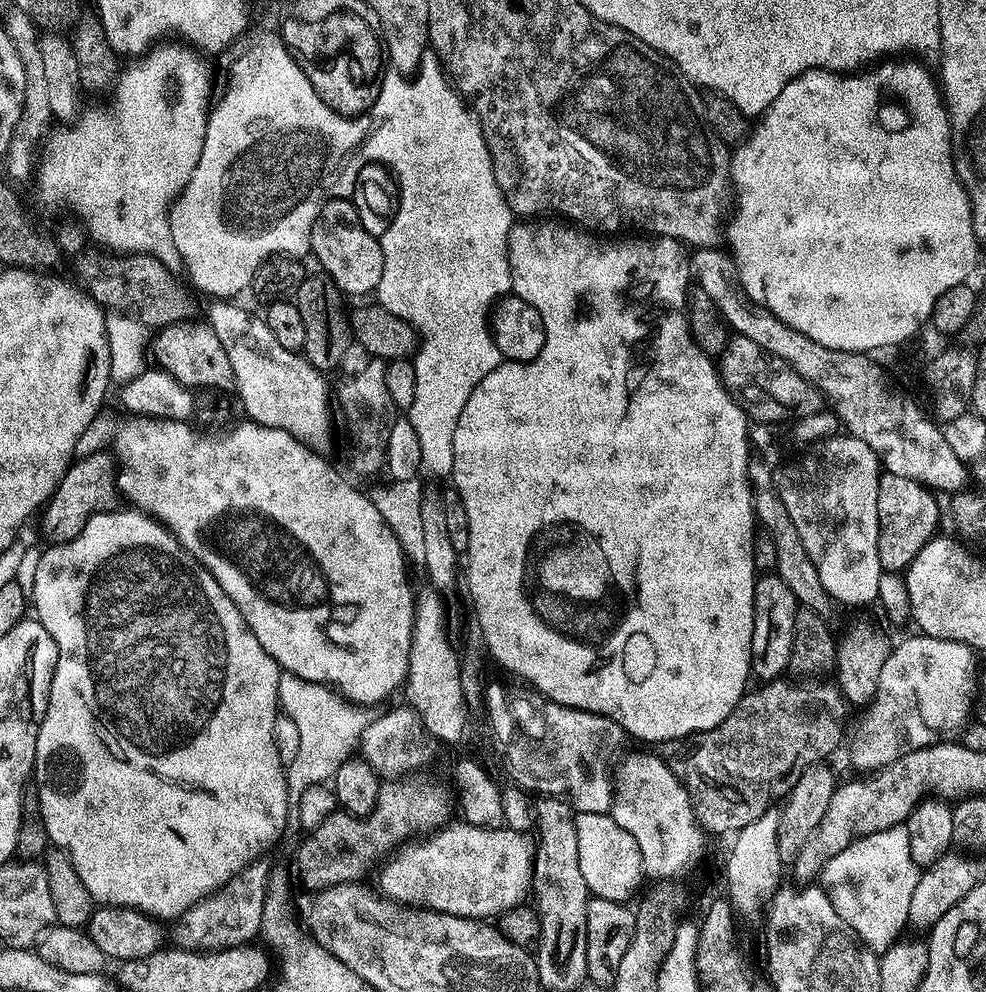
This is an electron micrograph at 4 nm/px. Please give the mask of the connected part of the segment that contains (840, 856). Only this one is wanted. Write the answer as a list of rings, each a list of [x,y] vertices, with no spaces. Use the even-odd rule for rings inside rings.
[[[901,823],[884,831],[878,831],[876,833],[854,839],[854,841],[848,847],[826,861],[820,873],[820,884],[821,887],[824,888],[824,890],[828,893],[828,897],[831,899],[831,904],[834,906],[834,910],[837,911],[838,916],[856,932],[857,936],[861,940],[861,943],[863,943],[865,947],[871,949],[873,952],[882,954],[889,948],[889,946],[896,943],[903,933],[901,931],[903,930],[905,924],[907,926],[909,923],[910,902],[912,901],[912,895],[914,895],[914,890],[916,890],[916,884],[919,882],[921,873],[922,870],[920,865],[913,860],[913,856],[910,854],[910,836],[908,827],[907,825]]]

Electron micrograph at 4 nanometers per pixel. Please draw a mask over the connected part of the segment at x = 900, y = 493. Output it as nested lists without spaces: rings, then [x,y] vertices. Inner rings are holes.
[[[885,471],[878,482],[878,558],[884,572],[903,573],[914,562],[918,550],[926,546],[937,535],[940,524],[940,504],[932,489],[918,481],[902,478]]]

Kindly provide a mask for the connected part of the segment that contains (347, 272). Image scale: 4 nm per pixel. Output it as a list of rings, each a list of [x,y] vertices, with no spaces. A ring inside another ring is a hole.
[[[333,197],[325,201],[323,210],[319,212],[311,228],[309,251],[329,275],[329,281],[335,284],[343,295],[371,295],[381,282],[384,259],[380,241],[362,227],[356,205],[349,199]]]

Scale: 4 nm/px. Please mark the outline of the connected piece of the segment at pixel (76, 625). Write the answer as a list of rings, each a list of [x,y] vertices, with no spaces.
[[[131,510],[132,512],[96,512],[88,521],[86,526],[82,526],[82,534],[65,544],[52,544],[40,556],[40,561],[36,564],[36,569],[32,572],[32,588],[30,584],[30,604],[34,609],[35,619],[40,621],[40,625],[48,631],[50,638],[54,638],[58,658],[56,659],[56,669],[50,682],[50,694],[48,695],[48,705],[44,720],[38,730],[38,742],[36,743],[36,767],[34,769],[34,782],[40,791],[40,807],[38,815],[40,821],[46,826],[48,839],[55,847],[63,850],[70,858],[74,870],[78,870],[78,878],[82,878],[82,883],[86,885],[86,890],[90,890],[93,901],[97,905],[112,905],[114,907],[135,908],[140,912],[148,913],[149,916],[161,918],[163,921],[175,921],[190,906],[194,906],[202,898],[206,898],[212,892],[217,892],[222,885],[230,882],[230,878],[243,870],[246,865],[254,860],[259,860],[265,855],[264,852],[280,835],[284,832],[288,820],[290,824],[290,797],[288,794],[288,778],[286,775],[286,765],[278,758],[278,746],[274,746],[274,722],[278,715],[278,682],[282,675],[280,665],[266,654],[262,648],[262,642],[254,638],[250,626],[242,618],[238,606],[230,602],[226,590],[218,586],[218,582],[201,564],[182,547],[172,533],[160,523],[159,520],[151,517],[146,512]]]

